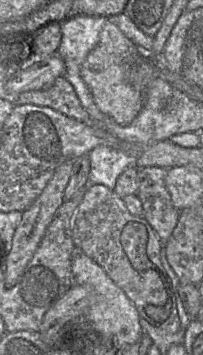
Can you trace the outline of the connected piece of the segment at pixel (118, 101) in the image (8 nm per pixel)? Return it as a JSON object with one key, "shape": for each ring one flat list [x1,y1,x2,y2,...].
{"shape":[[108,21,100,32,99,43,87,55,80,68,80,75,99,110,121,126,129,125,143,106,143,93,129,81,129,67,137,50,139,48]]}

